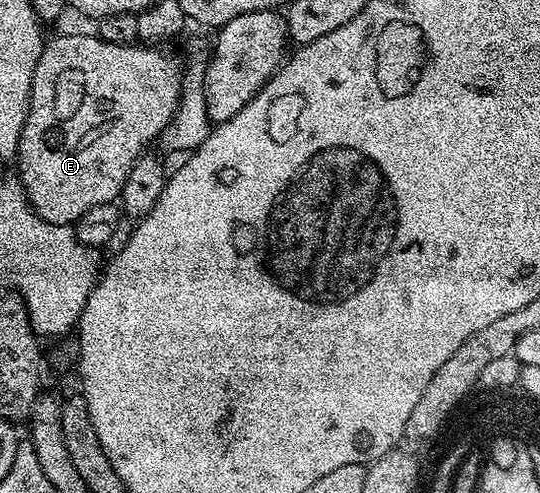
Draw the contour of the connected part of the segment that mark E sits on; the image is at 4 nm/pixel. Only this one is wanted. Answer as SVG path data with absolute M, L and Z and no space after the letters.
M61 34L58 38L50 37L45 43L45 50L39 56L39 64L35 64L35 76L31 80L31 96L29 97L29 111L27 120L23 124L23 132L19 136L19 148L17 149L17 169L21 175L21 183L25 185L25 194L29 197L29 203L33 205L33 211L41 219L51 224L68 226L76 224L95 204L107 204L117 202L121 196L121 189L135 164L135 160L146 153L148 142L156 143L160 139L163 128L175 116L177 105L181 99L181 75L182 63L177 62L173 54L164 54L164 49L153 44L122 44L120 42L108 42L102 38L89 34Z

